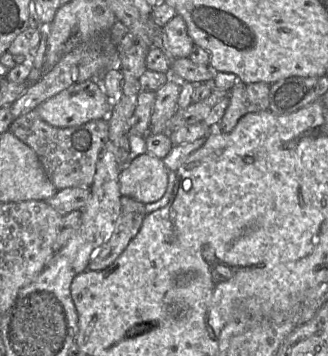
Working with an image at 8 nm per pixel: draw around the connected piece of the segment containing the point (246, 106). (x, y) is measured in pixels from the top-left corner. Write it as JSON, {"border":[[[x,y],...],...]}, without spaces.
{"border":[[[238,82],[229,91],[229,104],[216,127],[216,131],[228,133],[233,130],[241,117],[248,113],[268,110],[270,84]]]}

